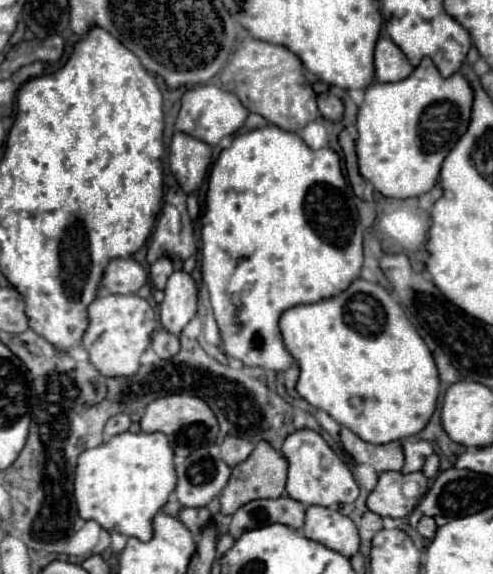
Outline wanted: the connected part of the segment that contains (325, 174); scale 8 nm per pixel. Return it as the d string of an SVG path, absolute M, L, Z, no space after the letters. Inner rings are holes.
M268 124L262 128L248 130L248 132L240 132L234 136L232 144L220 152L218 160L210 168L204 214L200 218L202 220L200 272L202 272L202 282L206 284L208 294L210 294L210 306L212 306L216 324L220 328L220 346L228 358L240 360L244 366L250 366L250 368L260 366L260 368L268 368L268 370L276 370L276 372L288 370L294 364L294 360L286 352L282 336L280 336L280 328L278 328L280 314L286 308L292 308L298 304L312 304L312 302L328 298L328 296L336 296L336 292L342 292L344 288L348 288L348 284L352 280L356 280L360 276L360 268L362 268L362 260L364 260L364 256L362 256L362 226L360 226L356 210L346 212L346 194L348 194L348 184L342 176L338 154L330 148L312 150L304 144L304 140L298 134L286 132L276 124Z

